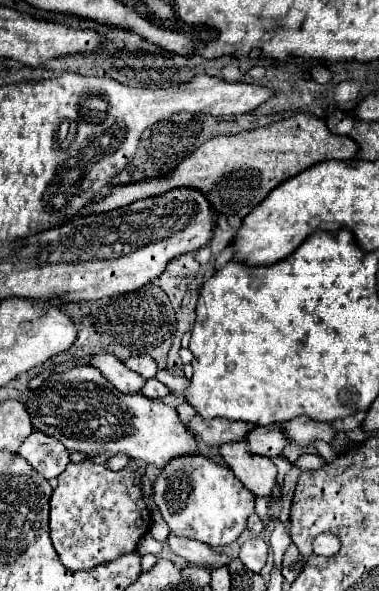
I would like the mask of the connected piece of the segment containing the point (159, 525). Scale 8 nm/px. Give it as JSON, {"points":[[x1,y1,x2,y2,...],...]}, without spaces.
{"points":[[157,508,151,510,151,516,153,516,153,526,151,526,151,534,157,538,157,540,165,540,165,536,169,534,169,528,165,524,165,520,161,518,161,512]]}

